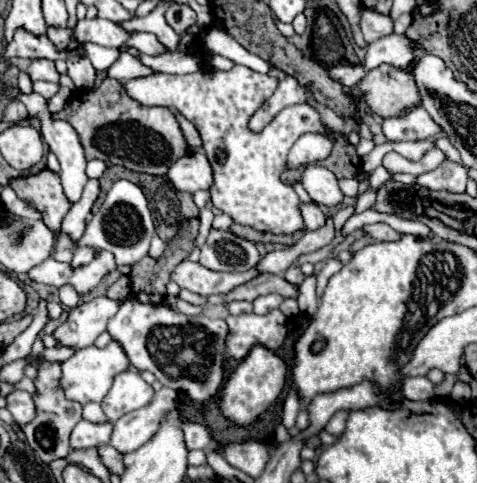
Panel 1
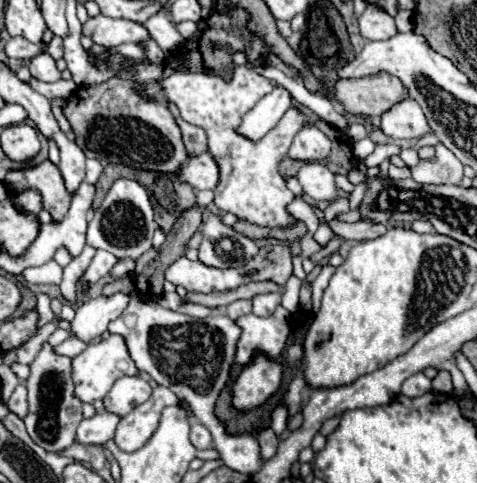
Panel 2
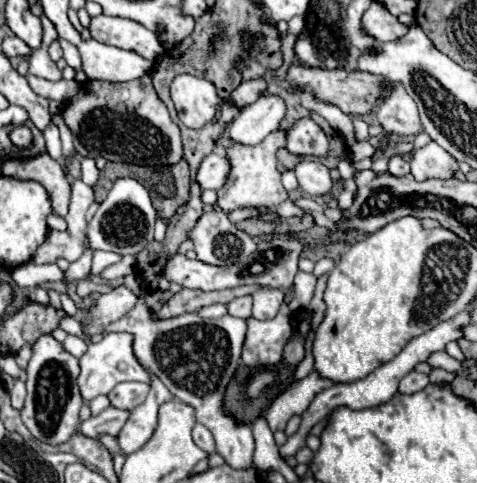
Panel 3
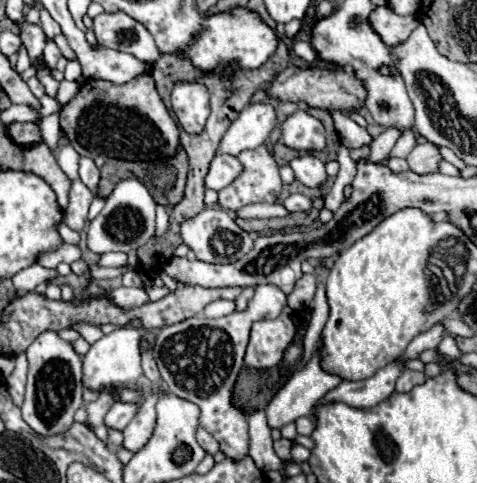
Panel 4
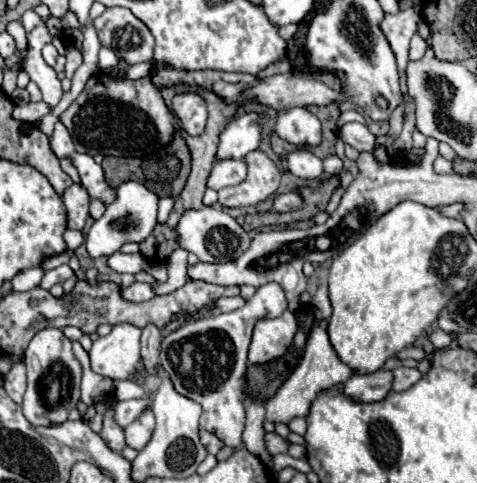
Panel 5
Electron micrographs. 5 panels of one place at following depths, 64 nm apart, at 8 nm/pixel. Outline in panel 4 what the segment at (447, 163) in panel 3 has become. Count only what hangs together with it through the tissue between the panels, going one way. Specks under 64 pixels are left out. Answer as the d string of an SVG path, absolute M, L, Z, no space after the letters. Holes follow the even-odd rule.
M426 142L426 144L414 146L414 150L408 154L406 160L408 160L410 170L418 174L426 174L426 172L436 172L442 156L432 142Z

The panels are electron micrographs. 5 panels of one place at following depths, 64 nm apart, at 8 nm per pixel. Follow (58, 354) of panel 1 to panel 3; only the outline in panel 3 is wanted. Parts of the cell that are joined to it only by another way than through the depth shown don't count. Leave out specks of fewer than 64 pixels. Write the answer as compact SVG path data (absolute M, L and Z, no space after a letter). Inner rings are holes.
M68 336L68 338L64 340L64 348L66 348L70 354L74 354L76 358L80 358L80 356L88 350L88 344L86 344L82 338L78 338L78 336Z

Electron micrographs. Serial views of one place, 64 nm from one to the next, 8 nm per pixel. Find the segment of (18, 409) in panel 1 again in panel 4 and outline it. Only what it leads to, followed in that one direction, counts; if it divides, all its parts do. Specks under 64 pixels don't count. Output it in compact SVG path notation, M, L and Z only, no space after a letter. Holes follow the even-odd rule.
M18 354L16 356L16 368L14 372L6 378L8 384L8 392L14 400L16 406L22 404L24 398L24 388L26 388L26 370L28 370L28 362L26 362L26 354Z

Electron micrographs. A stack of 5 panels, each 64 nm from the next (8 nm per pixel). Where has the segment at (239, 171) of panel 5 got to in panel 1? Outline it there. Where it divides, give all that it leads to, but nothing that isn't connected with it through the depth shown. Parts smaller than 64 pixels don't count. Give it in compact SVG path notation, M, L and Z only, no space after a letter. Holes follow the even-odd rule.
M194 150L180 158L166 174L166 178L174 184L176 190L196 192L210 190L212 186L212 166L202 150Z

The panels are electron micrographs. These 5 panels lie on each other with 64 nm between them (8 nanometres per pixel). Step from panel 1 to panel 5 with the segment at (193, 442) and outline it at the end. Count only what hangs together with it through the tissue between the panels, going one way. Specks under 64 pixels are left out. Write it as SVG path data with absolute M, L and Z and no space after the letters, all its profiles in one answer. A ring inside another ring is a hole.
M200 430L200 440L202 440L202 444L206 446L206 450L208 450L210 454L218 454L218 452L224 448L224 442L222 442L216 434L212 434L212 432Z

